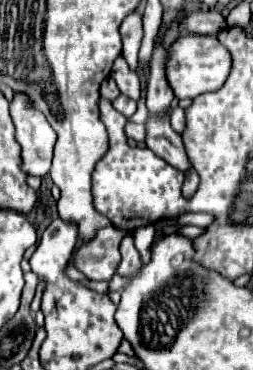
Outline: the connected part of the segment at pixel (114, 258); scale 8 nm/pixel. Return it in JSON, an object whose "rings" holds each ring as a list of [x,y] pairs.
{"rings":[[[109,226],[97,232],[97,238],[91,242],[83,242],[75,252],[75,266],[89,280],[111,280],[121,262],[119,242],[123,238],[123,230]]]}

